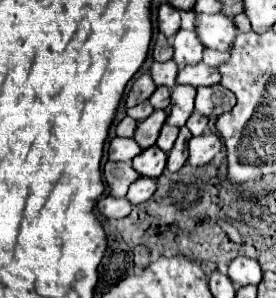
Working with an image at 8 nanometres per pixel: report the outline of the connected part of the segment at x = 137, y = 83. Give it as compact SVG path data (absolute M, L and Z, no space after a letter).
M146 72L146 74L142 74L140 78L136 78L136 80L134 80L134 84L132 84L130 92L128 92L126 108L132 108L132 106L136 106L136 104L140 104L140 102L148 100L148 96L150 96L154 90L156 90L156 84L152 82L150 74L148 74L148 72Z

